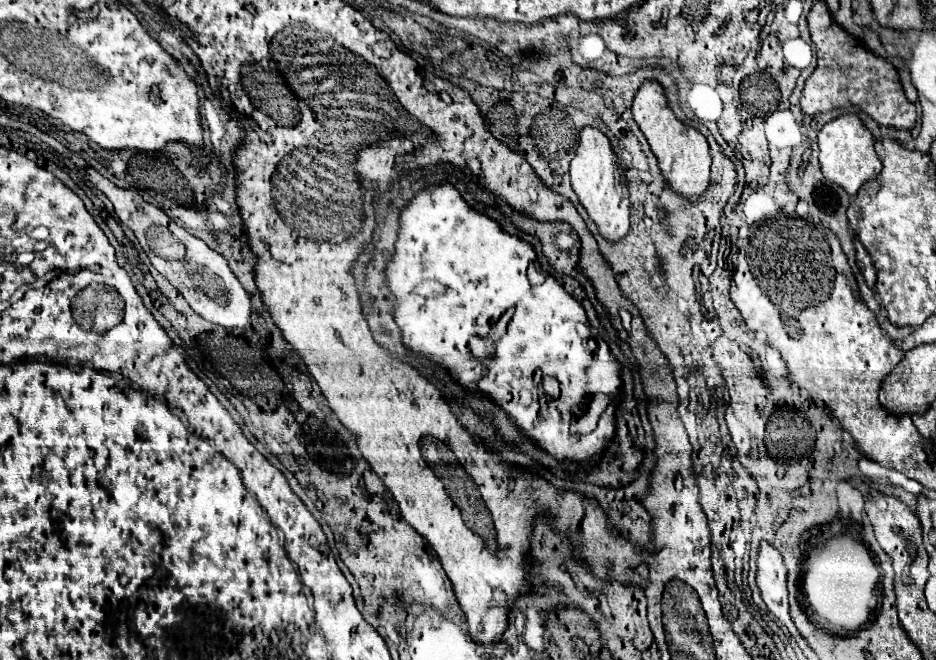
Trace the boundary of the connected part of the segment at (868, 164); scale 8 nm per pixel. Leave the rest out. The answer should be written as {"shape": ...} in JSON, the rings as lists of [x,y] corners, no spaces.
{"shape":[[[838,116],[836,120],[828,122],[818,134],[818,146],[820,146],[818,160],[824,178],[842,186],[850,198],[854,198],[860,186],[876,178],[882,170],[882,162],[874,152],[874,138],[858,116]]]}

